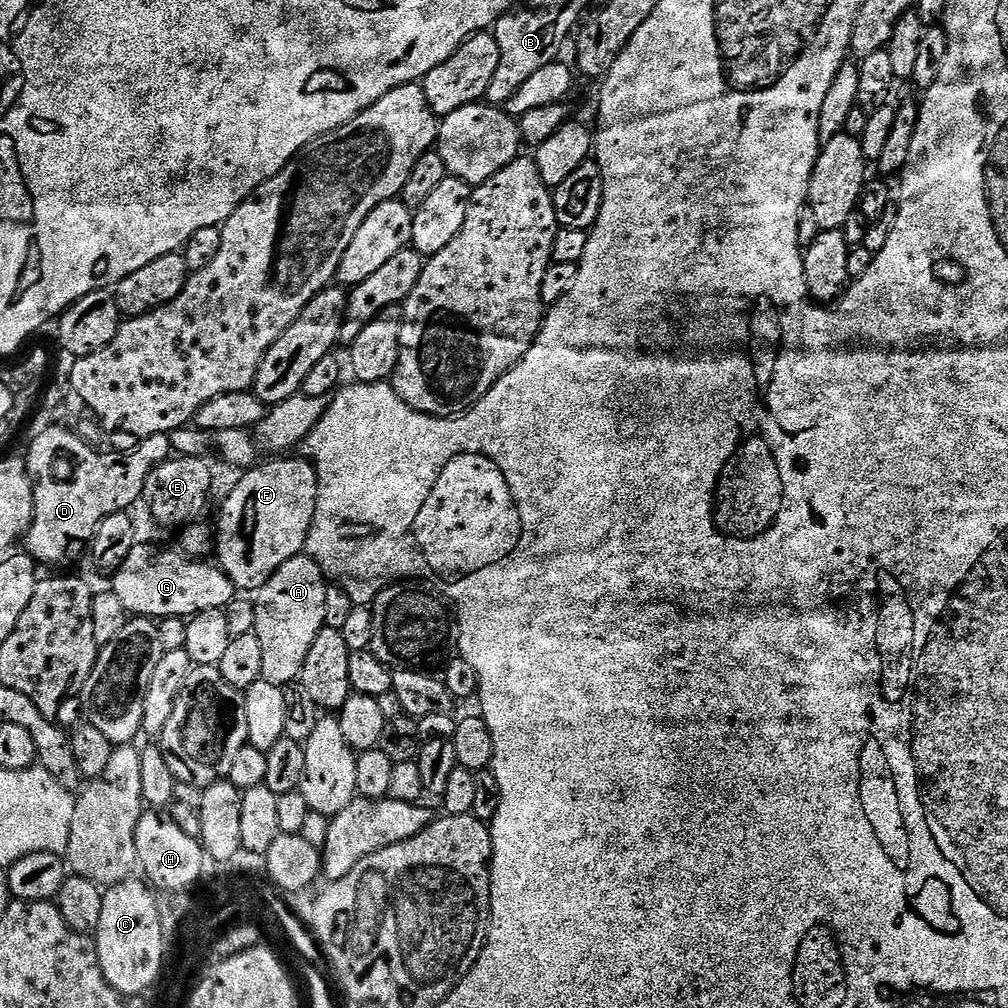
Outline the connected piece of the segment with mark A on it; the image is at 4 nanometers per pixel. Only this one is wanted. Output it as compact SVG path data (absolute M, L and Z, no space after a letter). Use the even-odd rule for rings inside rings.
M301 554L290 558L290 562L282 565L255 593L256 626L254 631L256 637L262 642L263 679L272 684L287 686L301 679L310 648L314 646L314 640L318 638L320 631L326 627L330 584L324 579L326 579L326 573L318 561L307 554Z

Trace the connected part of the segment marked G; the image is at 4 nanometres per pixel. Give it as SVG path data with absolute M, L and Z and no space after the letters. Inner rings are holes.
M144 542L137 543L134 550L130 550L130 558L126 558L126 562L122 562L120 568L115 569L114 575L116 576L110 584L111 591L116 592L120 598L122 598L122 604L126 606L126 610L133 617L136 618L163 618L165 616L183 616L185 618L191 617L193 613L205 612L206 610L214 610L215 608L224 610L227 609L228 603L232 600L237 599L238 589L236 583L231 580L225 573L224 569L217 566L215 563L204 564L208 562L200 562L196 569L192 572L192 564L194 564L193 557L189 556L187 552L183 550L177 550L175 552L172 548L160 548L156 549L152 544L144 544Z

